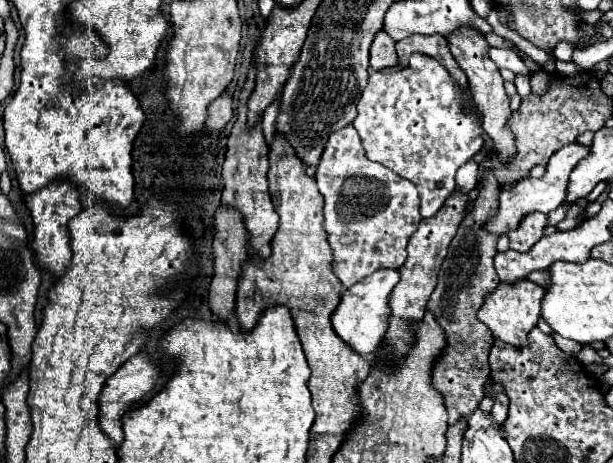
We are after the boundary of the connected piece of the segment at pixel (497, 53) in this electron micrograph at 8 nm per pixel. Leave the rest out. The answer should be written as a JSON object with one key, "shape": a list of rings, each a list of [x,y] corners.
{"shape":[[[488,48],[488,54],[490,54],[490,60],[498,66],[498,68],[508,68],[512,70],[514,74],[522,74],[522,76],[530,76],[530,70],[528,66],[524,64],[524,60],[512,52],[512,50],[506,50],[506,48]]]}

